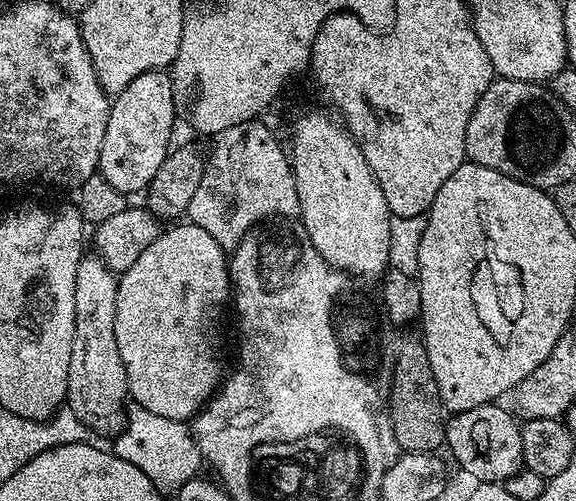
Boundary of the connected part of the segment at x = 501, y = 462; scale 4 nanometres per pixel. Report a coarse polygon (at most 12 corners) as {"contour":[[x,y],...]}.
{"contour":[[497,402],[453,412],[445,446],[475,484],[523,470],[522,428]]}

